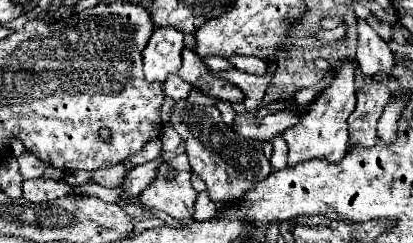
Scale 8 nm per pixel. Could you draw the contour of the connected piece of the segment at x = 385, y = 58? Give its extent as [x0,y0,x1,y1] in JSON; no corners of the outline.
[357,20,397,78]

